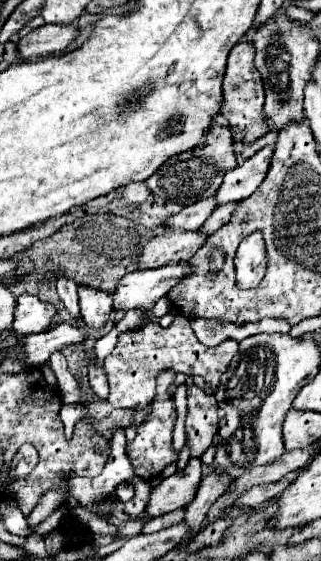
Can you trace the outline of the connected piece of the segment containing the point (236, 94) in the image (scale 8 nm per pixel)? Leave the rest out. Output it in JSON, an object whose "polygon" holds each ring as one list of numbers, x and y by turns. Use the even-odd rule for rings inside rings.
{"polygon":[[236,43,228,57,228,67,222,83,222,115,228,119,228,127,232,133,232,141,240,141,244,145,252,145,256,139,270,131,268,117,264,113,264,85,254,69,254,45,252,43]]}

